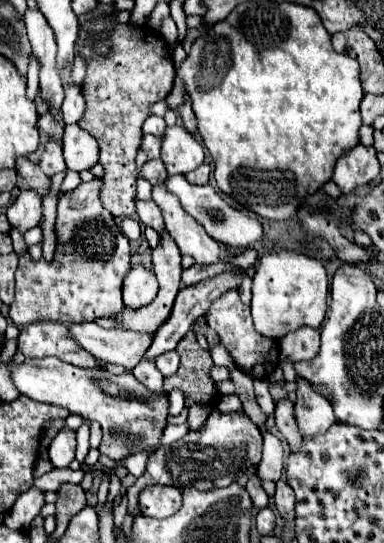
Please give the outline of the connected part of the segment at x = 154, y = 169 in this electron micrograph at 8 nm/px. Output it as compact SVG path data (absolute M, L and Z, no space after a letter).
M161 159L147 161L147 163L141 167L141 175L143 175L151 185L157 185L157 183L161 183L161 181L167 179L167 171L165 171L165 165L161 163Z

